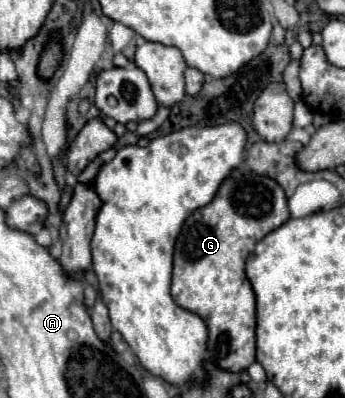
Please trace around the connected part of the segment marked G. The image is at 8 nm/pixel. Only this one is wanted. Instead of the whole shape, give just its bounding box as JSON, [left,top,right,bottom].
[172,165,290,373]

